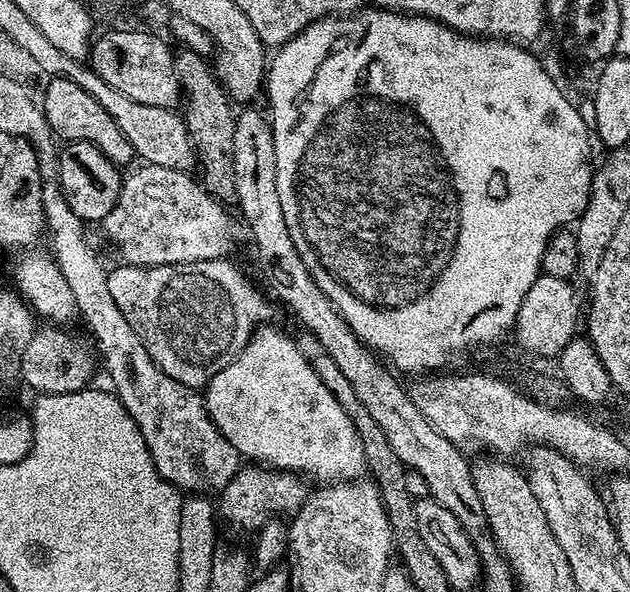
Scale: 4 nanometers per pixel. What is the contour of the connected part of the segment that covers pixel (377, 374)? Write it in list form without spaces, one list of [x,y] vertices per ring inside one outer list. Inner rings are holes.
[[[255,106],[244,107],[235,117],[233,130],[233,174],[235,175],[235,200],[239,204],[238,215],[249,236],[255,239],[255,256],[259,259],[259,272],[271,287],[270,295],[276,301],[291,307],[291,312],[300,320],[306,331],[315,335],[336,362],[338,369],[349,378],[358,400],[369,410],[370,417],[381,426],[394,453],[405,468],[419,472],[427,483],[430,499],[441,502],[457,522],[468,530],[487,528],[485,510],[481,506],[481,494],[473,486],[471,464],[462,456],[460,445],[449,442],[449,438],[434,428],[417,410],[411,400],[410,391],[399,385],[396,373],[385,368],[370,349],[351,332],[331,300],[319,289],[319,283],[311,277],[305,262],[289,238],[289,226],[285,226],[285,214],[281,210],[281,198],[277,194],[277,154],[273,146],[271,121],[258,112]]]

